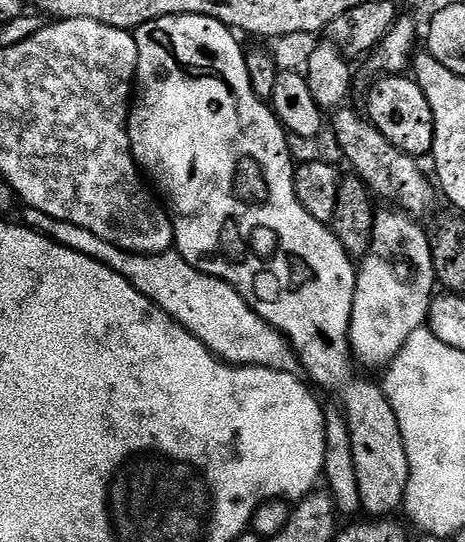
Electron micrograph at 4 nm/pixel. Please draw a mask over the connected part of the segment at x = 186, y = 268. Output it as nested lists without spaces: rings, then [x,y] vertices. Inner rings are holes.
[[[31,209],[23,212],[23,226],[32,231],[40,231],[55,243],[61,243],[66,249],[74,249],[74,253],[86,253],[86,257],[94,257],[102,265],[114,269],[138,293],[142,293],[154,305],[158,305],[178,325],[182,325],[206,349],[216,354],[216,358],[237,367],[269,367],[275,371],[295,372],[298,360],[292,344],[275,331],[243,297],[226,281],[218,277],[210,277],[187,263],[176,250],[164,251],[161,255],[129,255],[127,251],[110,245],[110,241],[102,241],[94,237],[88,229],[78,229],[78,225],[70,225],[70,221],[58,221],[54,217],[46,217],[46,213],[38,213]]]

